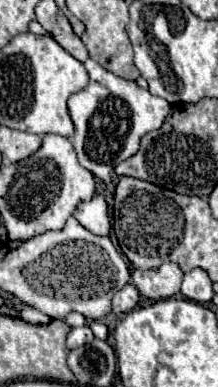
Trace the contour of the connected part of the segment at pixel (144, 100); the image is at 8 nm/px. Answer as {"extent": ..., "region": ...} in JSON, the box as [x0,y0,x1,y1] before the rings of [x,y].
{"extent":[69,59,171,185],"region":[[[93,59],[85,61],[85,69],[89,73],[89,85],[69,97],[69,113],[75,123],[71,143],[79,163],[107,185],[115,173],[115,165],[137,153],[141,137],[163,125],[171,111],[171,103],[151,95],[133,81],[113,75]]]}

